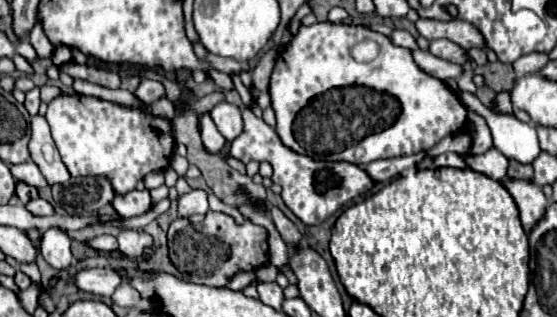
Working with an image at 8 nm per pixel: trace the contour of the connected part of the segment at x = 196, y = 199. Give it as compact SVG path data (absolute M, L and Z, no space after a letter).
M191 190L189 194L183 194L179 198L179 214L191 216L191 214L205 214L209 212L207 192L205 190Z

